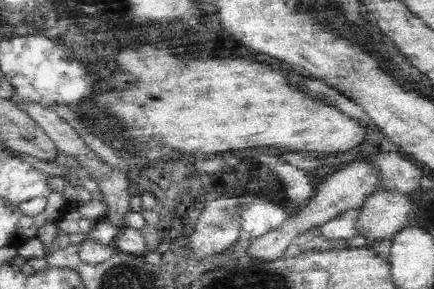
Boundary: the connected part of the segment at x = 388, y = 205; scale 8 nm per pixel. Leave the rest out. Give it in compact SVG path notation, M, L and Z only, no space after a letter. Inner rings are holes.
M372 193L358 204L359 216L355 219L356 235L364 236L368 248L373 248L374 242L392 240L405 228L407 217L412 212L410 197L402 194L376 194Z

